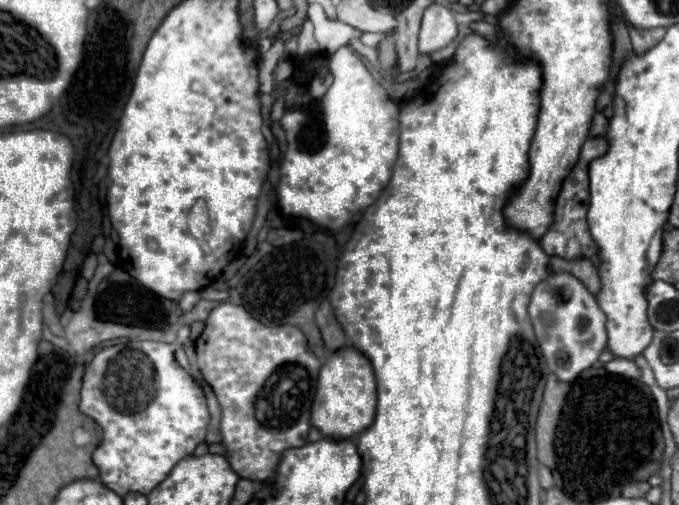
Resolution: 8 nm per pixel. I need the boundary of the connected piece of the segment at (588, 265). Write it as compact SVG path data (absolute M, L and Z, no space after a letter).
M560 256L550 258L550 266L554 272L572 272L578 280L586 284L586 288L596 294L600 290L600 278L596 266L588 258L574 258L574 260L564 260Z

